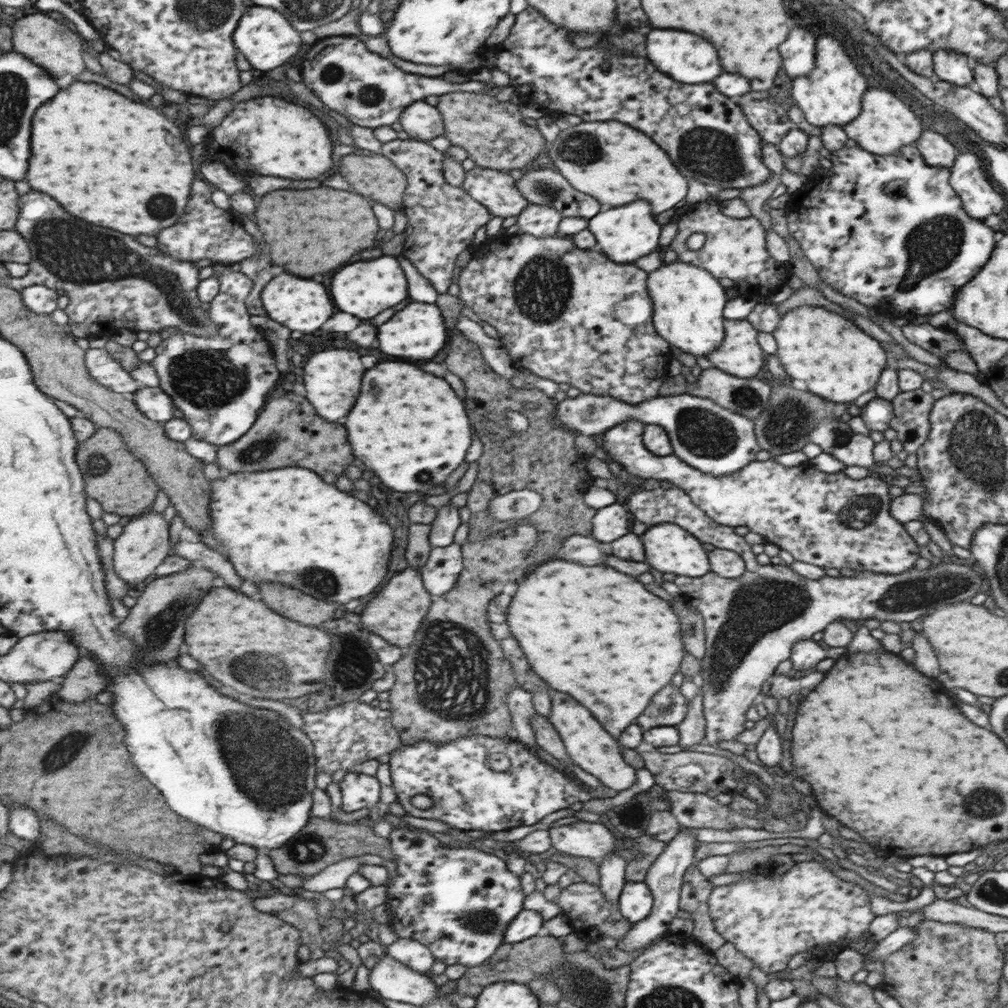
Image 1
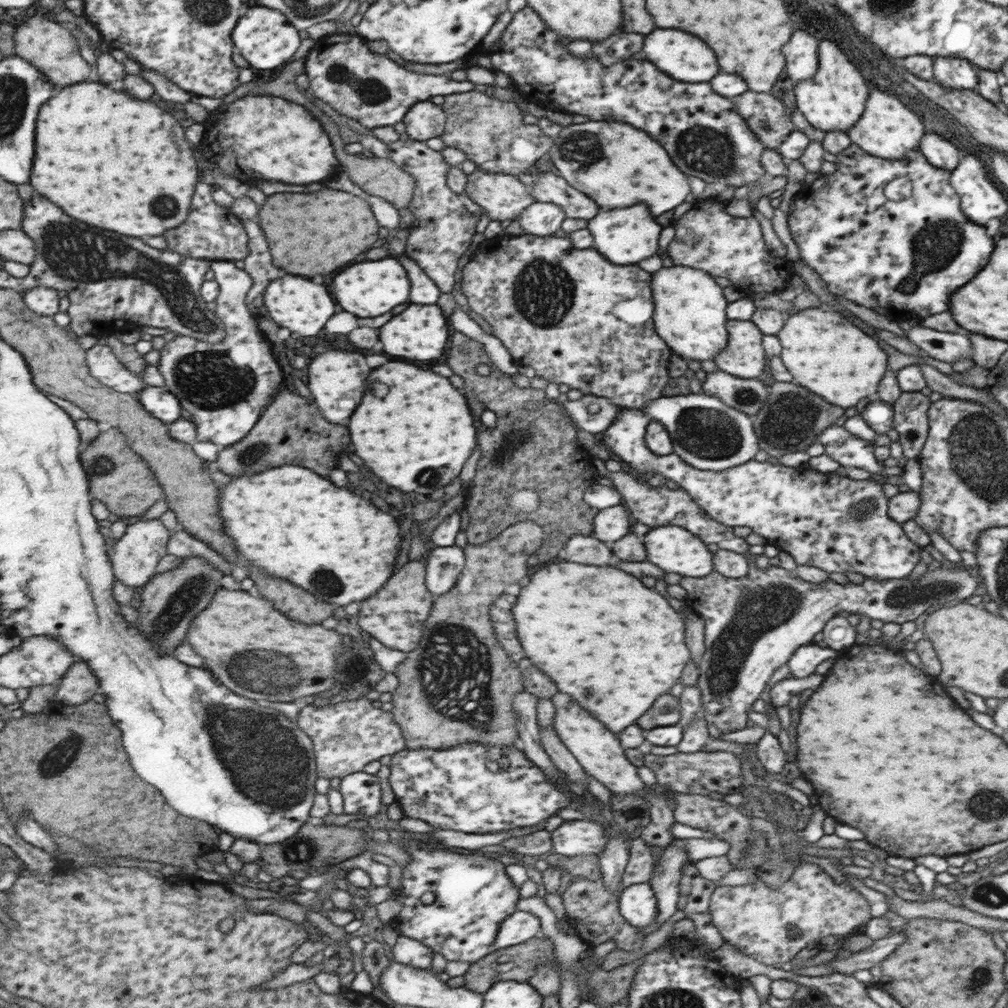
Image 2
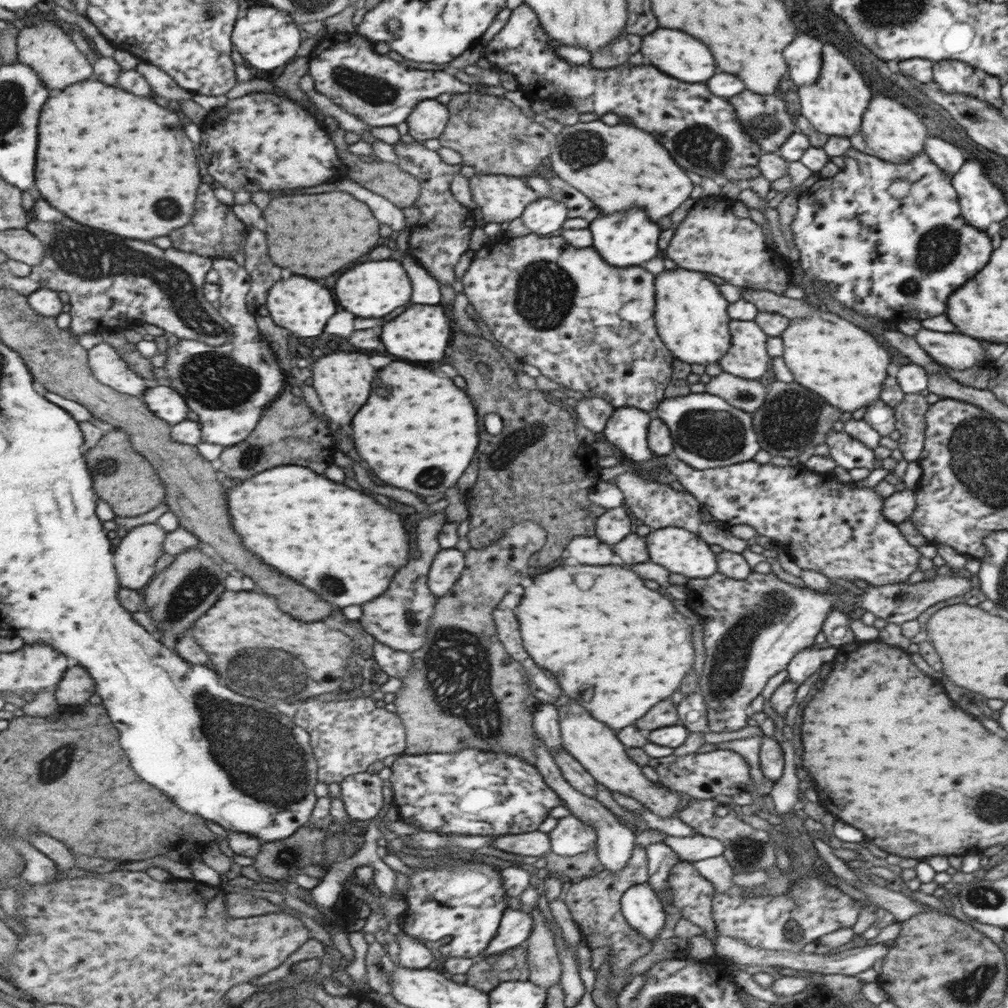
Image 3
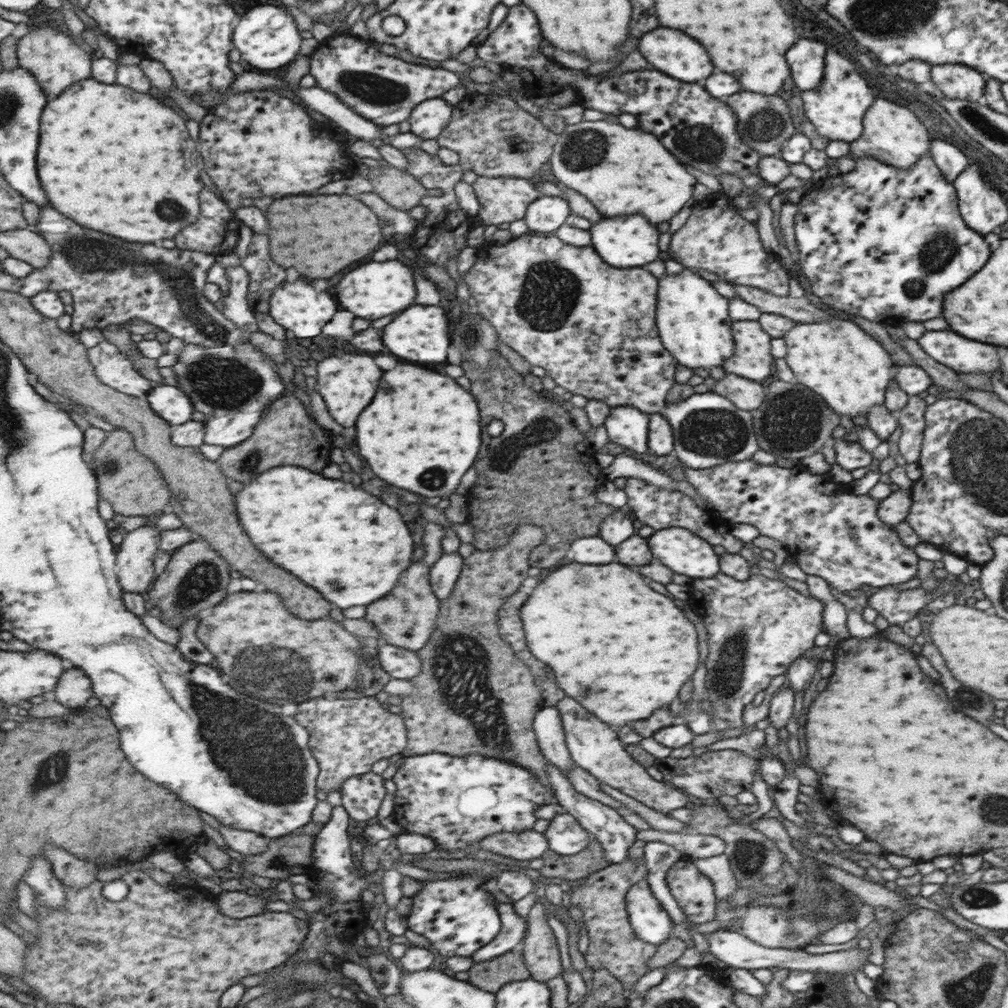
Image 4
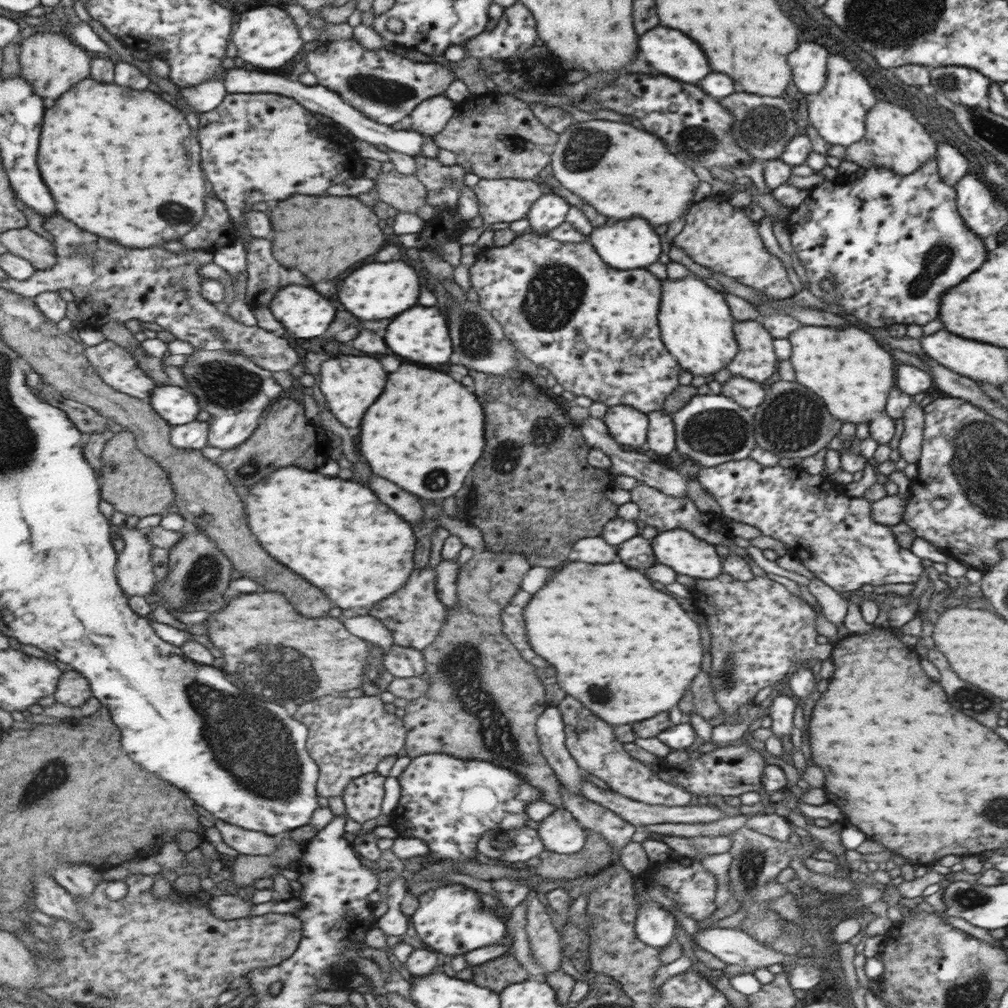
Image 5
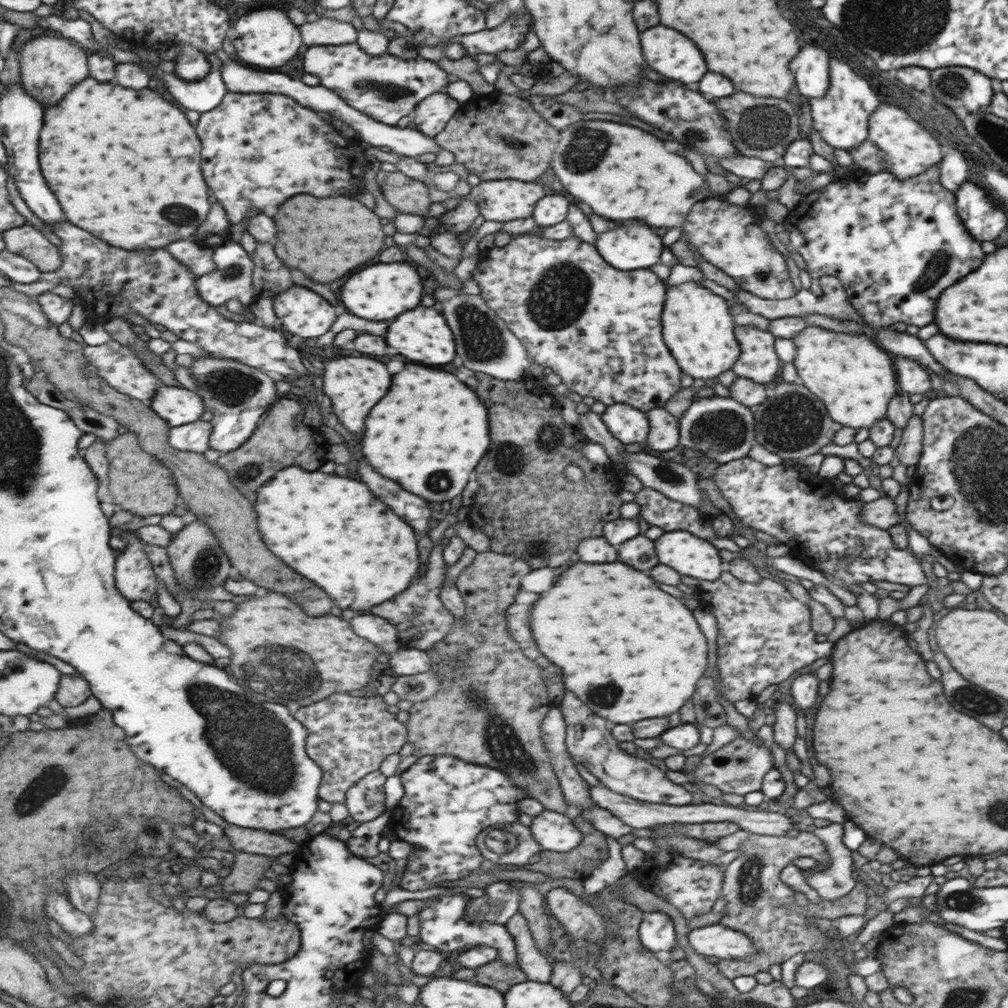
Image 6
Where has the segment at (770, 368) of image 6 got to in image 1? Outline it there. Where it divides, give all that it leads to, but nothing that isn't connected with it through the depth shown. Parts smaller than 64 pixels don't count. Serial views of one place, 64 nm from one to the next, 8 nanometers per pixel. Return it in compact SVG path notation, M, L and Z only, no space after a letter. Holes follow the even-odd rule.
M725 320L725 340L707 360L727 374L751 378L763 366L763 352L757 344L757 330L747 320Z

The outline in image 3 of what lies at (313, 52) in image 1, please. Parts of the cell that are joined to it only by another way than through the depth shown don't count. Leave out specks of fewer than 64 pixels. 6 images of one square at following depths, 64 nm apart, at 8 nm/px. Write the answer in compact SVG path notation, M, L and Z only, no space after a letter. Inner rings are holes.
M356 32L326 33L315 46L310 66L313 90L331 98L369 127L395 126L406 122L408 114L422 101L440 94L457 95L472 90L456 79L453 71L411 69L375 53L373 44Z

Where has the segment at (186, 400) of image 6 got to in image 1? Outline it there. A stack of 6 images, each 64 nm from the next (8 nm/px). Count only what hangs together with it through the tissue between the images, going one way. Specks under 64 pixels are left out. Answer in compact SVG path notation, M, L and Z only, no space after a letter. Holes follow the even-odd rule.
M160 386L142 387L131 397L147 418L161 423L173 418L174 400Z

